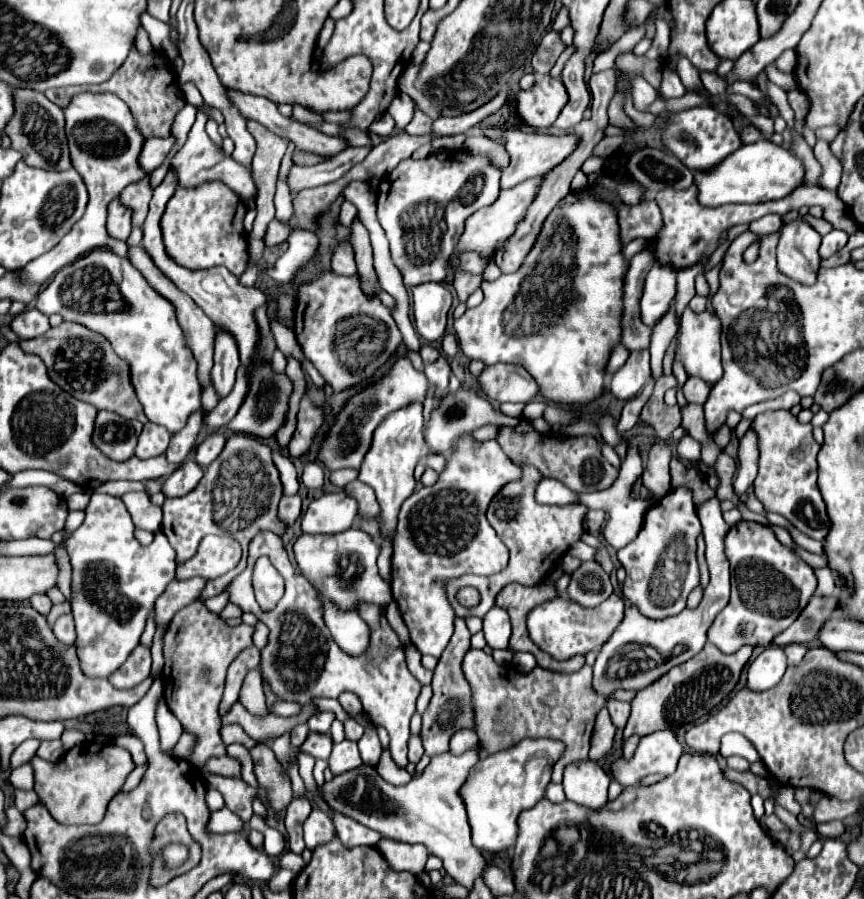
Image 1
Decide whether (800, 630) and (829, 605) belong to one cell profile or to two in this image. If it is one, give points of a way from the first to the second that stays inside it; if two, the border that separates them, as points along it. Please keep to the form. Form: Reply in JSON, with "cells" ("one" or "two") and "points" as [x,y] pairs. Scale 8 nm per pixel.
{"cells":"one","points":[[815,620]]}

